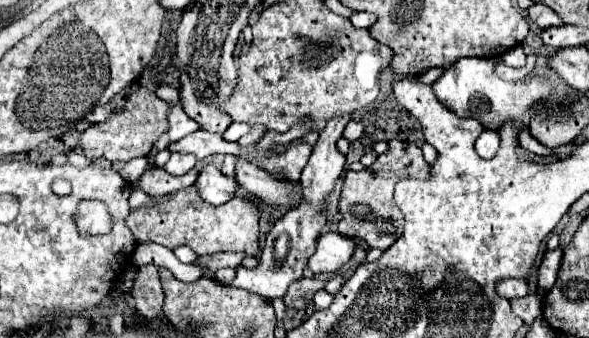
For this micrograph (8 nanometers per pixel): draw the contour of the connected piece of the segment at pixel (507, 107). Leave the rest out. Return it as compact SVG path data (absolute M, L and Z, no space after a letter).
M460 59L450 67L436 83L434 91L442 103L446 103L452 111L458 111L462 117L472 117L482 123L484 129L492 129L492 119L522 123L524 113L540 99L546 99L554 89L554 83L546 77L528 77L522 81L504 81L496 75L496 59Z

